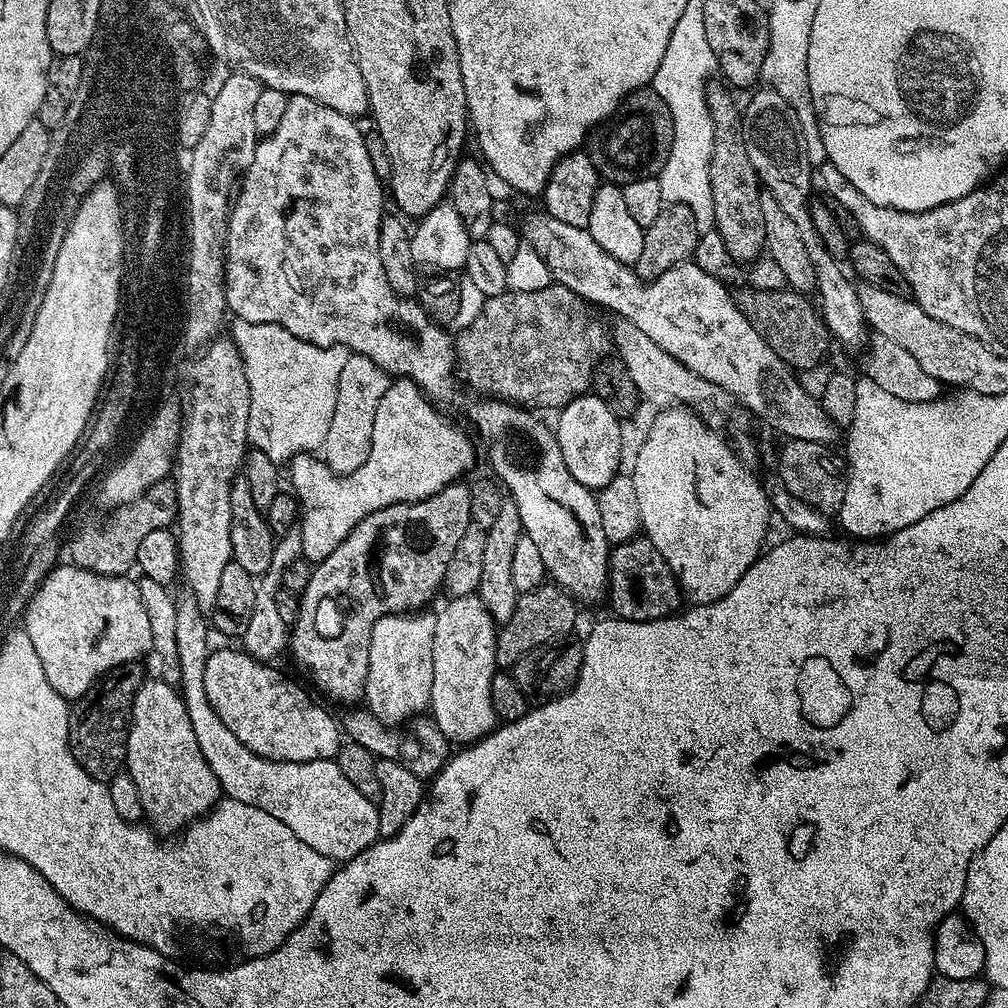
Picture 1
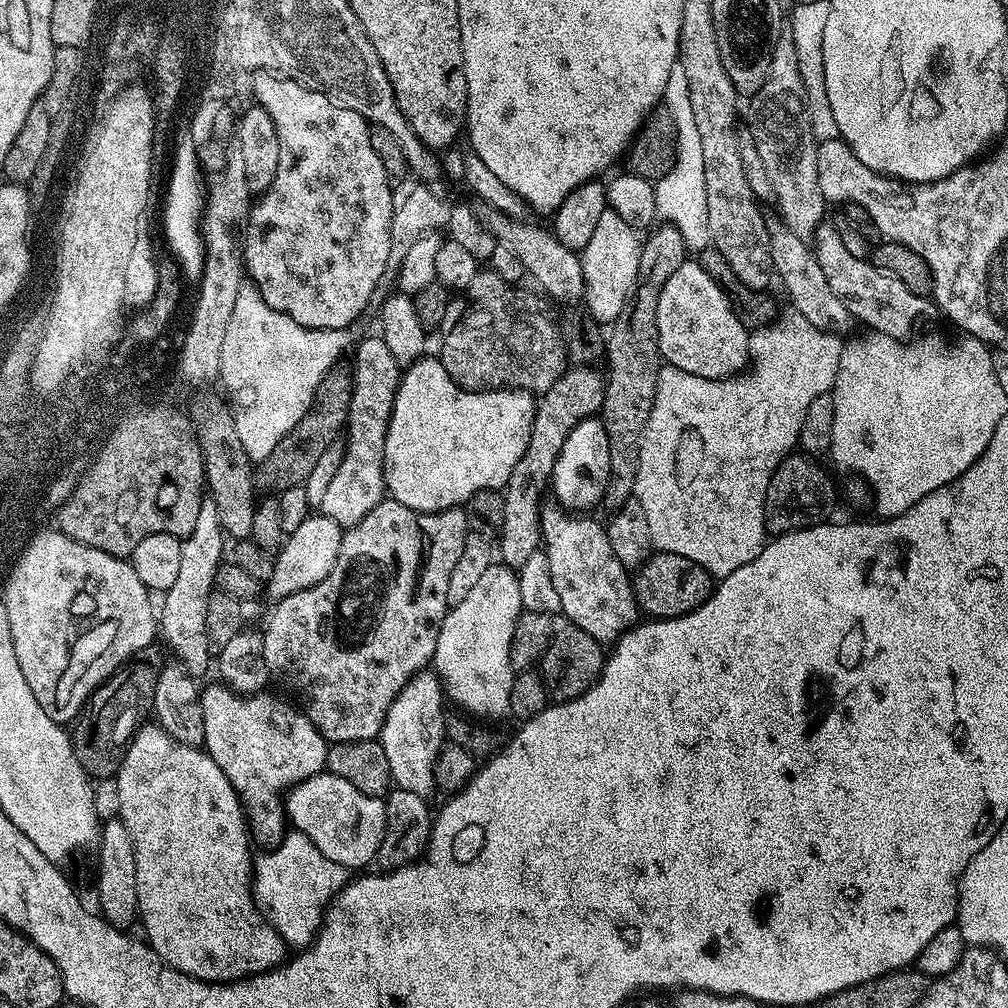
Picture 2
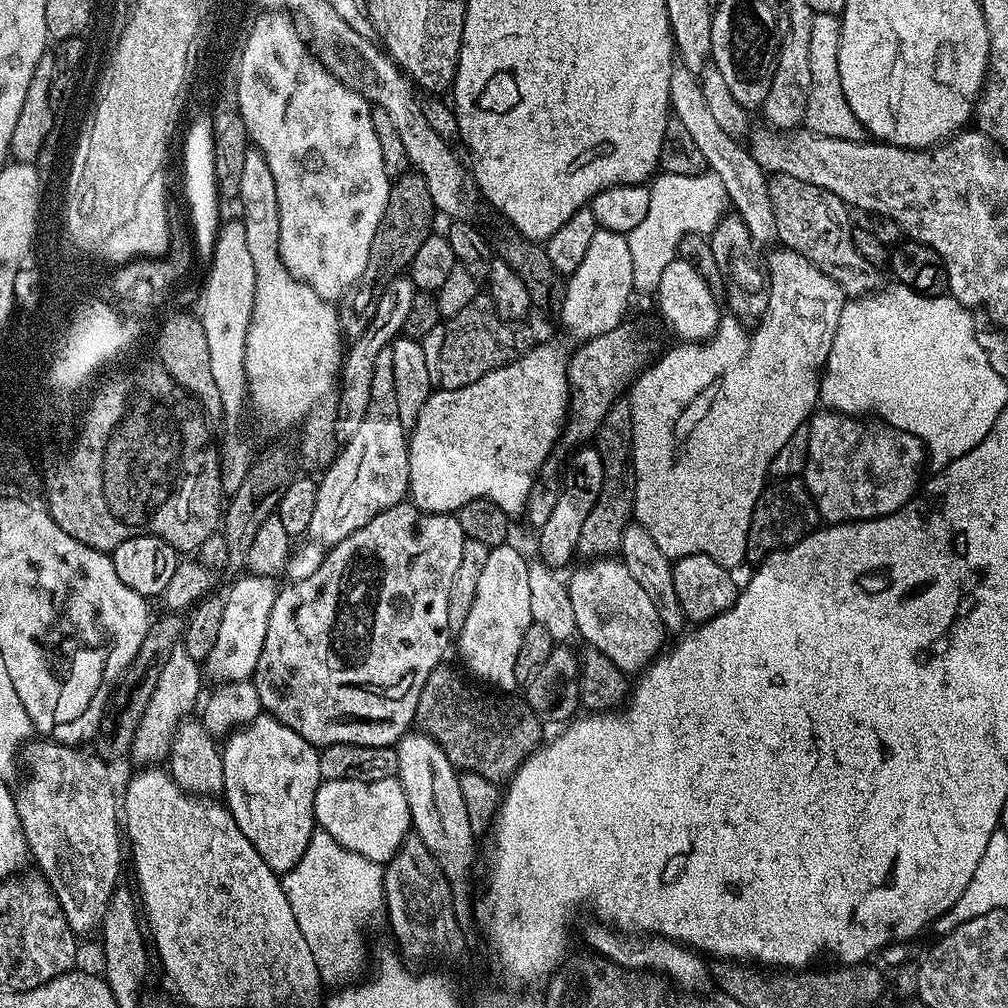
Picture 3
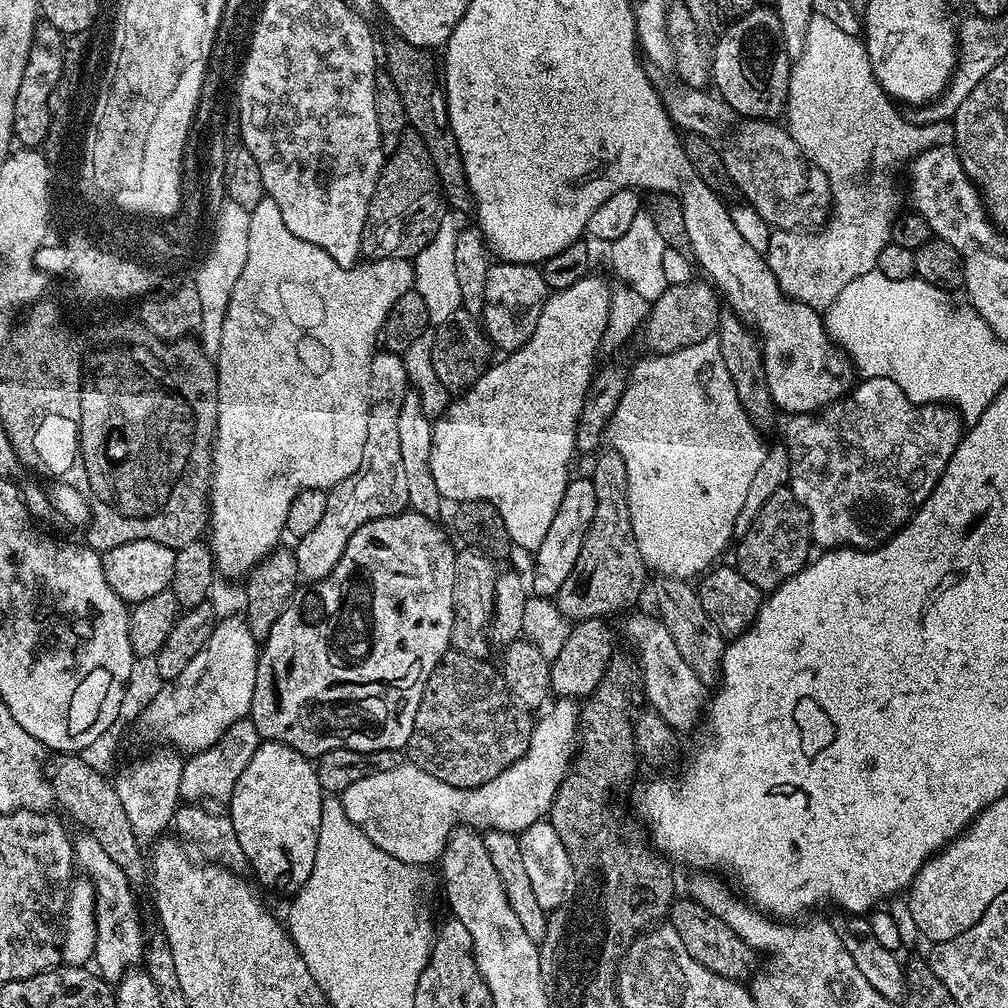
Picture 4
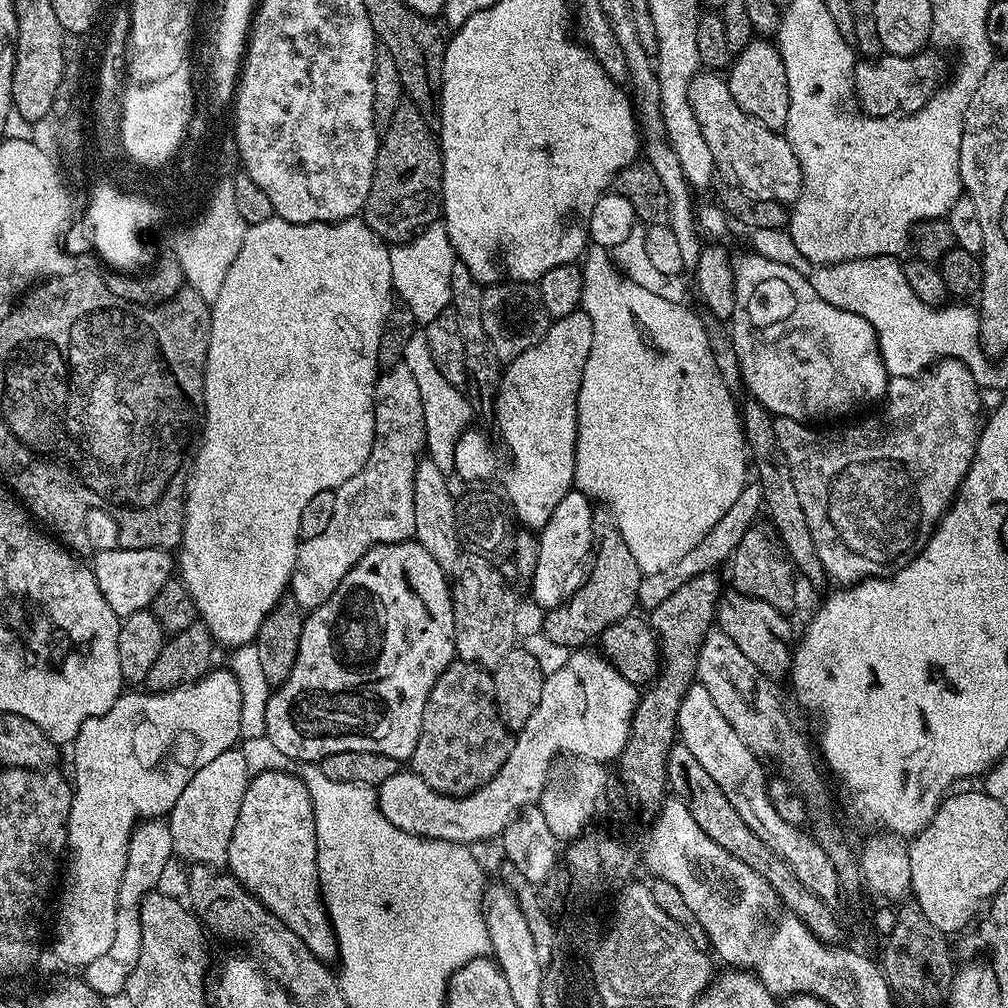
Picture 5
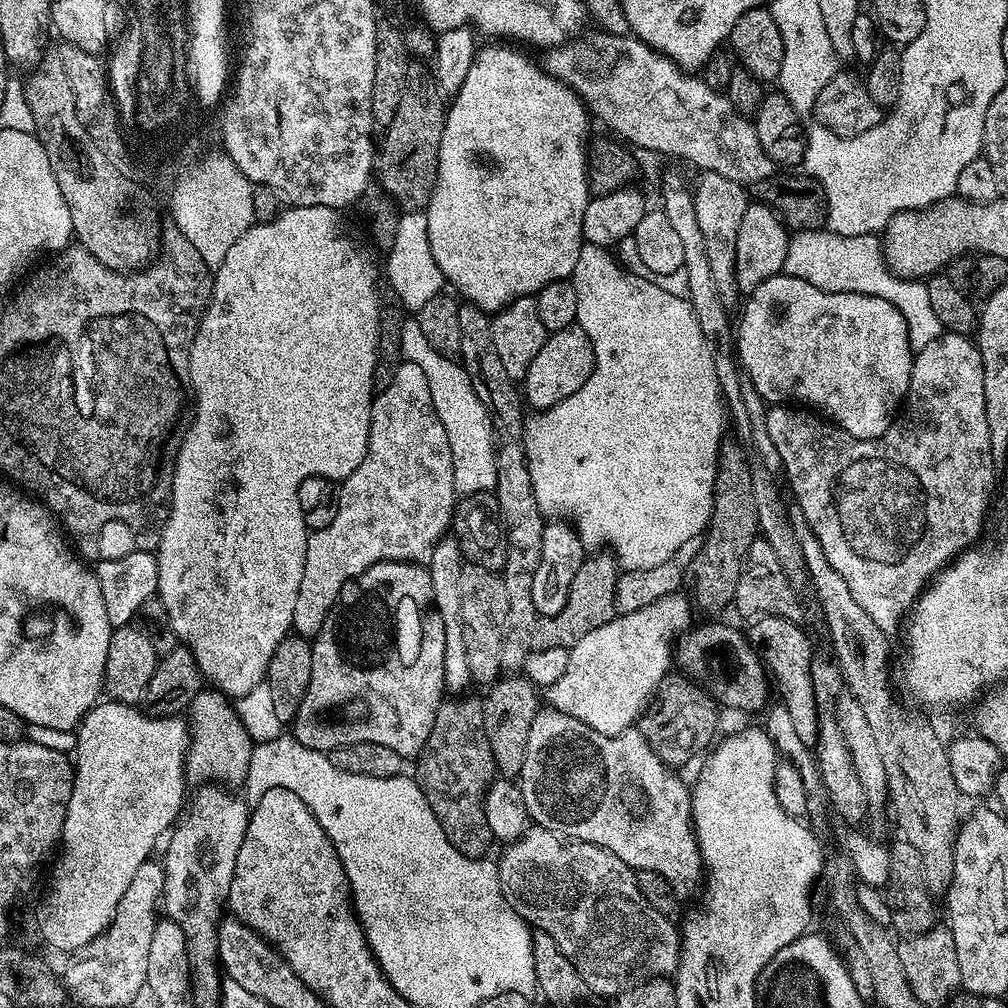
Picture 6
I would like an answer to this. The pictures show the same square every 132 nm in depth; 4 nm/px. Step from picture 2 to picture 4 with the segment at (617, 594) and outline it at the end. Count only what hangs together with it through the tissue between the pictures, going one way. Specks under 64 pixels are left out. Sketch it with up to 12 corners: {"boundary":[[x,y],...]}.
{"boundary":[[632,610],[642,696],[677,733],[701,723],[706,686],[659,615]]}

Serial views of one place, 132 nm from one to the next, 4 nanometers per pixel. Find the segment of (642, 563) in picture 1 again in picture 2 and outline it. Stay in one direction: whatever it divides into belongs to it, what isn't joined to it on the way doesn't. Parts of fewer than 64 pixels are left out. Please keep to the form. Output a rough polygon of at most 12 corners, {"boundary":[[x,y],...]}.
{"boundary":[[653,551],[635,569],[648,618],[693,612],[714,578],[682,554]]}

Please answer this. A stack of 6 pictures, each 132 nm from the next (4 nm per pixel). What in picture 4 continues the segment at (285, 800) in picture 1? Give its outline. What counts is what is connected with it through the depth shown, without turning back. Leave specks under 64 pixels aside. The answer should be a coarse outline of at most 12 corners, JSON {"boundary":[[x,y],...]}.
{"boundary":[[560,698],[530,746],[477,788],[417,764],[342,793],[346,818],[406,866],[458,826],[519,834],[545,819],[578,748]]}

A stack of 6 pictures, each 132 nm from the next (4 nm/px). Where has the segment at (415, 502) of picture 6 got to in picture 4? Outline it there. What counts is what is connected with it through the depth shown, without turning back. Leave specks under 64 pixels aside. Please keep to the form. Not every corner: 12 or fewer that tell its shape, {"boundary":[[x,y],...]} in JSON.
{"boundary":[[403,355],[370,362],[362,466],[294,544],[305,581],[331,574],[354,530],[408,508],[398,414]]}

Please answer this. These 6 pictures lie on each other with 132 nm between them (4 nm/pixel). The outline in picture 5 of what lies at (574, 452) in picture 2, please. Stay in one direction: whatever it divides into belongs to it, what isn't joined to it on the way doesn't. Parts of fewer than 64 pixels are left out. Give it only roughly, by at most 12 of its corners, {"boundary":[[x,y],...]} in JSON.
{"boundary":[[573,490],[539,529],[530,587],[564,601],[592,550],[593,501]]}

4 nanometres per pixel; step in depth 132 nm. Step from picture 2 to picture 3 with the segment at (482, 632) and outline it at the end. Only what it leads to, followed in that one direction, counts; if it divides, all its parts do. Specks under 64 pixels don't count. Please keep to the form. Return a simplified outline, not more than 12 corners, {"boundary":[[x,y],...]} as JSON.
{"boundary":[[489,548],[458,630],[463,667],[504,694],[532,625],[530,560]]}

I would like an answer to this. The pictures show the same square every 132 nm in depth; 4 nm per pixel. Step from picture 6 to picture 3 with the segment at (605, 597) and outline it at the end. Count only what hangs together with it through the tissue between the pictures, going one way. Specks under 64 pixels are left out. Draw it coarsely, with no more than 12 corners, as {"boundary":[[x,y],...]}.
{"boundary":[[617,400],[594,437],[602,490],[576,551],[619,553],[633,519],[632,405]]}

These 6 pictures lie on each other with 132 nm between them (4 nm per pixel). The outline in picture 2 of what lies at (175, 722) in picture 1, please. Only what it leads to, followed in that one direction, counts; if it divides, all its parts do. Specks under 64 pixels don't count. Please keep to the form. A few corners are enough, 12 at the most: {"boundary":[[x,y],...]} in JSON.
{"boundary":[[136,729],[114,777],[139,923],[210,984],[286,959],[239,794]]}

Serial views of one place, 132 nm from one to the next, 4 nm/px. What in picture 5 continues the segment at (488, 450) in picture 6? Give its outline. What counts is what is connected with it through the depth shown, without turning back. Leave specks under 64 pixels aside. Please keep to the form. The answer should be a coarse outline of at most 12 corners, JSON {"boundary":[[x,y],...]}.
{"boundary":[[423,339],[406,342],[426,418],[427,455],[446,474],[472,404],[434,366]]}

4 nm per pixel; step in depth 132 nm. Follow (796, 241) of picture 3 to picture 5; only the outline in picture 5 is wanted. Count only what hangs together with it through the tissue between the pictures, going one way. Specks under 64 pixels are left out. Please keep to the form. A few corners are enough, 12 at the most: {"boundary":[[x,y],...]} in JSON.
{"boundary":[[727,79],[688,97],[719,171],[791,205],[804,179],[787,135],[734,102]]}

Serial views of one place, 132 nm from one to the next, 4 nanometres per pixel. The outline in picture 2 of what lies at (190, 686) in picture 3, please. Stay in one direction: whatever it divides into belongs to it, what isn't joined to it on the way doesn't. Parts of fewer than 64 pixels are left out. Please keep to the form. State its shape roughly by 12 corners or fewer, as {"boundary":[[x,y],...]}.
{"boundary":[[210,498],[182,540],[160,632],[194,677],[208,672],[206,602],[226,537]]}

